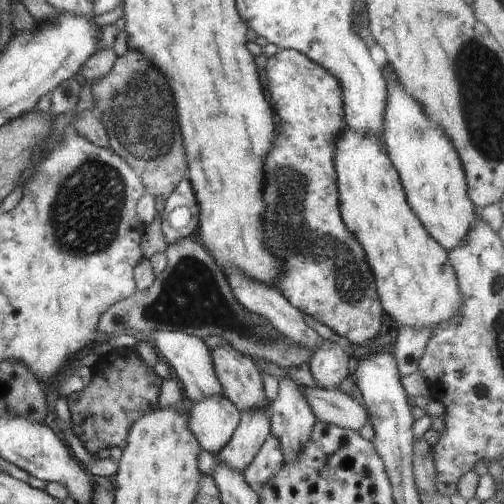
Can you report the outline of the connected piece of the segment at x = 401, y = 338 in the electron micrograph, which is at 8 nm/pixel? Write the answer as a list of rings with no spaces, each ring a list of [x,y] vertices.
[[[397,328],[398,336],[394,346],[394,360],[401,377],[419,370],[419,362],[426,350],[433,330],[422,328]]]

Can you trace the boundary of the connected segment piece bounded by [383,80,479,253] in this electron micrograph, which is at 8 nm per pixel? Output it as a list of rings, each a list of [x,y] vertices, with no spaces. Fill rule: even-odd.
[[[388,80],[387,89],[388,98],[386,101],[386,110],[384,110],[384,142],[390,162],[396,167],[396,172],[400,176],[404,194],[408,199],[410,210],[416,214],[416,218],[422,222],[424,230],[446,250],[447,253],[456,250],[458,246],[464,246],[468,242],[468,233],[472,222],[476,220],[479,211],[476,210],[473,202],[470,200],[467,192],[466,175],[464,167],[456,148],[452,146],[450,138],[440,130],[438,122],[432,122],[426,114],[424,108],[404,90],[404,86],[397,80]]]

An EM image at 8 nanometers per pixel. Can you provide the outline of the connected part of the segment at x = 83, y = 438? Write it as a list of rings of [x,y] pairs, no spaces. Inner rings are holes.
[[[135,348],[110,351],[100,356],[91,369],[92,382],[66,397],[72,431],[91,454],[95,455],[99,450],[114,446],[123,449],[132,424],[152,408],[158,408],[163,379],[140,358]]]

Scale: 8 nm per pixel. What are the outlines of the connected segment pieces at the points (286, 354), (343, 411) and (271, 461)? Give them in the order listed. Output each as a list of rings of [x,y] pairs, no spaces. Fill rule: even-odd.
[[[184,237],[165,250],[168,264],[160,276],[146,290],[135,290],[132,296],[115,302],[102,313],[97,330],[115,337],[123,330],[134,330],[148,335],[152,332],[183,332],[201,339],[224,336],[226,342],[238,352],[249,357],[266,360],[280,368],[307,364],[313,355],[310,350],[287,340],[285,336],[270,334],[260,322],[254,320],[233,296],[228,279],[216,260],[208,254],[197,237]]]
[[[301,385],[300,388],[316,415],[316,420],[320,422],[356,432],[364,426],[364,422],[369,422],[367,410],[340,389],[324,390]]]
[[[270,433],[262,443],[254,460],[250,462],[250,466],[244,470],[243,475],[248,482],[248,486],[256,494],[260,494],[264,490],[264,484],[280,472],[284,463],[280,442],[274,434]]]

